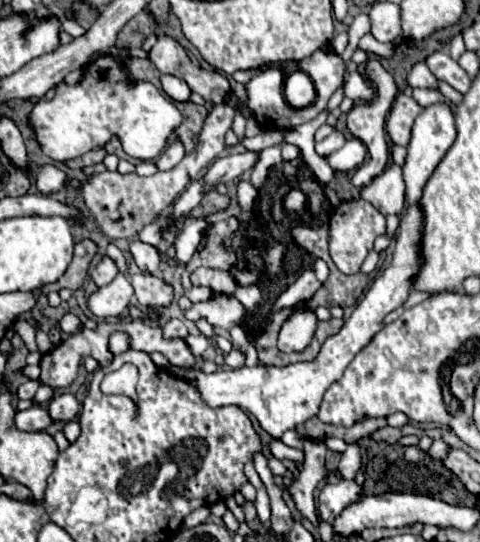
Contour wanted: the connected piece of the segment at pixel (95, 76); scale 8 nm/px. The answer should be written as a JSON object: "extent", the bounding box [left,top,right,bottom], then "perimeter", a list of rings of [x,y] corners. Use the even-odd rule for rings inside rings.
{"extent":[28,54,182,162],"perimeter":[[[110,54],[88,62],[82,78],[74,86],[60,82],[54,98],[40,98],[28,114],[28,126],[40,150],[56,162],[68,162],[90,150],[98,150],[114,136],[118,136],[128,156],[152,160],[160,156],[180,124],[182,114],[178,108],[154,84],[132,80],[122,62]]]}

